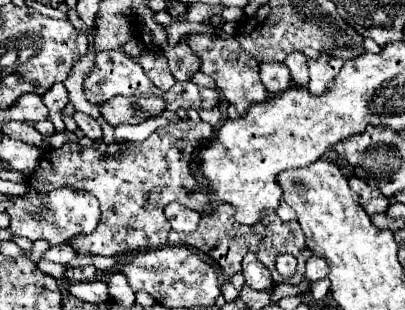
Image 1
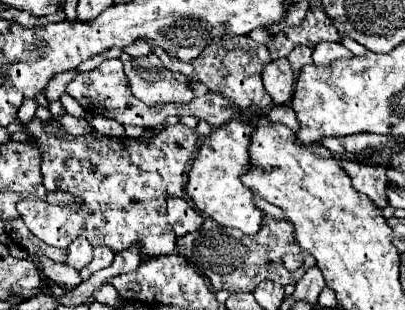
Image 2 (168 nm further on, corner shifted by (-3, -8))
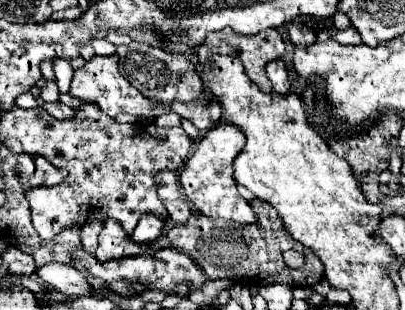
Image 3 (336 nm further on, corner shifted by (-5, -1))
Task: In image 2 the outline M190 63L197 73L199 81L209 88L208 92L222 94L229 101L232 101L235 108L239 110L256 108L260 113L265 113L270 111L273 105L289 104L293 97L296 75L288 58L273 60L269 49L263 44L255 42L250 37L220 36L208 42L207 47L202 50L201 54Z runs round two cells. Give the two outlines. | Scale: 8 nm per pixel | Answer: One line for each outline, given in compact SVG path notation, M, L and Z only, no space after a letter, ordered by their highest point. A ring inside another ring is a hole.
M223 35L208 42L201 54L190 63L199 81L209 88L208 92L222 94L239 110L256 108L260 113L265 113L270 111L274 102L265 90L262 72L272 60L269 49L250 37Z
M278 58L266 64L262 82L274 105L289 104L293 97L296 75L288 58Z

